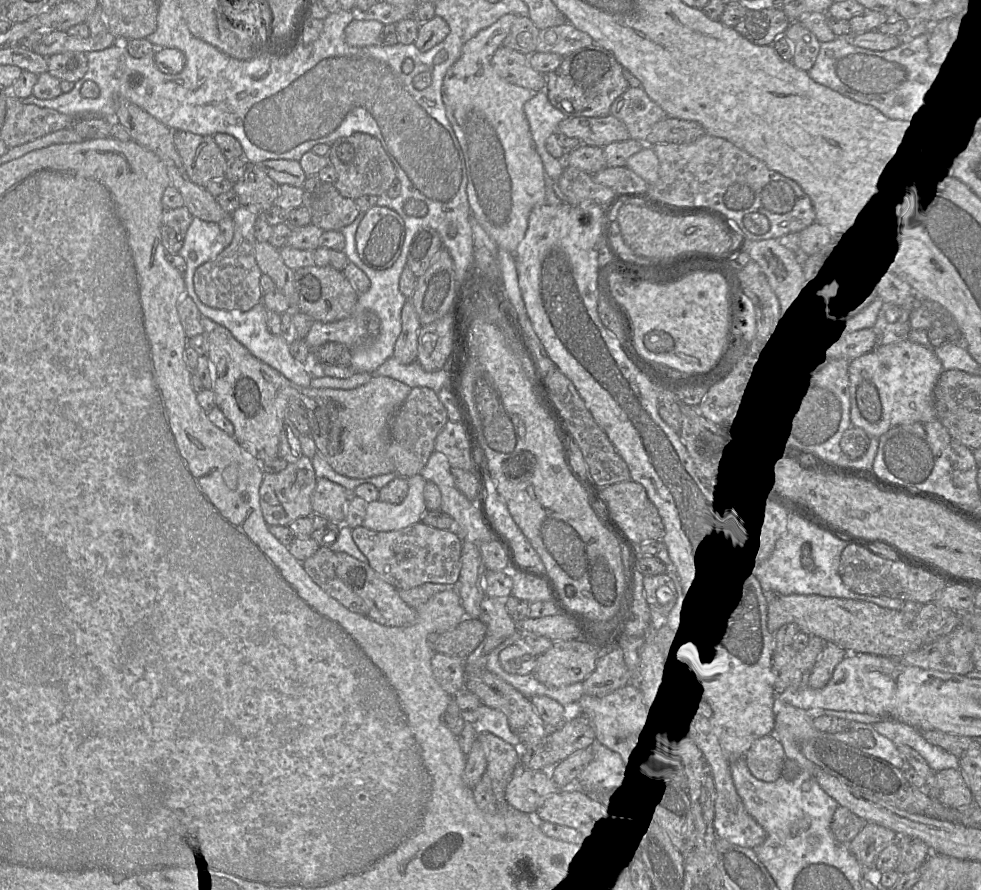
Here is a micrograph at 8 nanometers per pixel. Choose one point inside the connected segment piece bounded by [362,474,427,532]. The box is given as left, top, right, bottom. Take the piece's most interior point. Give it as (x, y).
(380, 516)

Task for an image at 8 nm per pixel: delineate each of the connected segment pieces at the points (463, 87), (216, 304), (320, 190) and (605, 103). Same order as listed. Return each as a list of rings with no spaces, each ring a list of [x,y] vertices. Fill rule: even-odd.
[[[506,14],[497,20],[491,26],[479,31],[474,37],[468,40],[462,47],[461,55],[458,60],[448,69],[445,74],[442,85],[442,98],[446,107],[447,118],[454,130],[454,133],[459,141],[461,149],[464,154],[466,172],[467,172],[467,197],[469,206],[471,209],[471,215],[474,219],[483,227],[490,238],[495,242],[498,248],[507,250],[514,253],[518,244],[523,239],[527,227],[528,218],[532,209],[538,205],[545,203],[546,197],[546,183],[545,183],[545,171],[542,160],[536,151],[534,141],[532,139],[529,123],[526,119],[523,107],[524,104],[531,99],[536,92],[524,87],[520,87],[502,79],[494,70],[491,64],[491,58],[498,48],[503,46],[503,41],[507,37],[515,21],[516,16],[514,14]]]
[[[239,206],[232,214],[234,236],[231,243],[212,261],[199,266],[194,274],[194,288],[201,302],[209,307],[230,311],[248,311],[262,302],[260,287],[262,272],[255,259],[255,222],[258,213],[253,208]]]
[[[321,180],[310,194],[309,210],[311,223],[323,231],[341,230],[360,213],[354,200],[343,197],[334,184]]]
[[[591,44],[563,57],[560,66],[546,75],[544,90],[549,102],[566,117],[601,117],[610,114],[613,102],[629,87],[612,52]]]

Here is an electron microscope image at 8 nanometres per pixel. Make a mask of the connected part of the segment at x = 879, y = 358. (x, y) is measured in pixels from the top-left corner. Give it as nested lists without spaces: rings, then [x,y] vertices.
[[[908,338],[877,345],[863,354],[848,357],[850,420],[867,435],[879,438],[890,428],[936,418],[934,388],[943,371],[933,348],[927,348]]]

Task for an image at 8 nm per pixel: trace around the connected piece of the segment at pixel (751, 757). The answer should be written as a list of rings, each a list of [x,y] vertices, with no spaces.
[[[769,735],[756,740],[743,759],[757,780],[772,783],[781,776],[786,757],[780,742]]]

